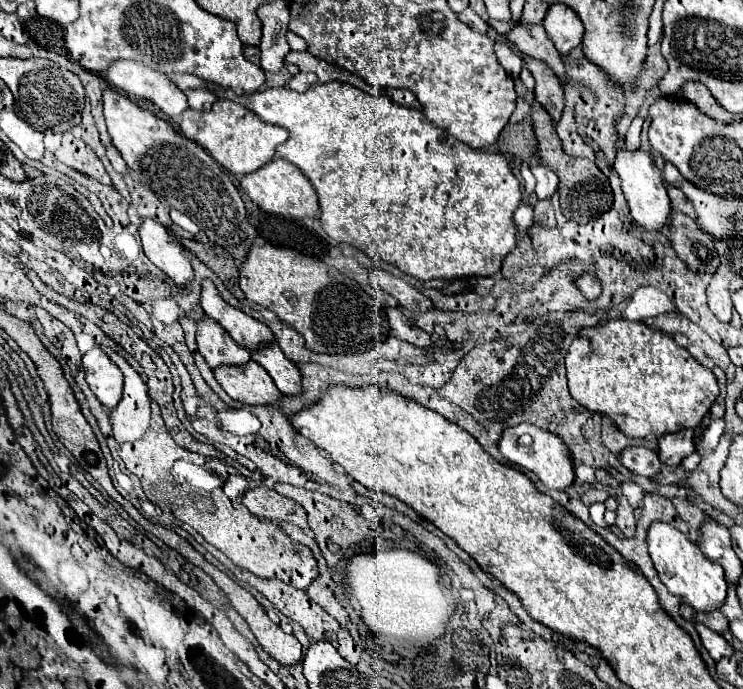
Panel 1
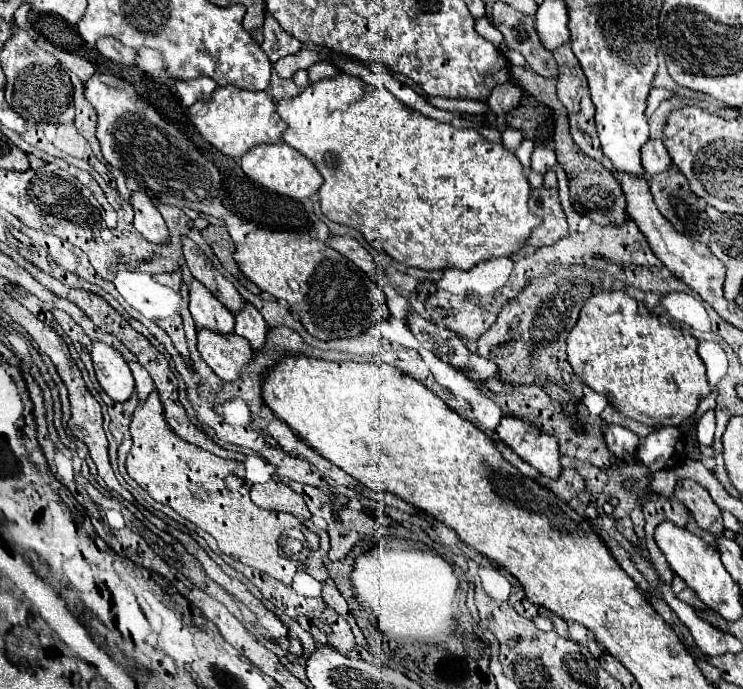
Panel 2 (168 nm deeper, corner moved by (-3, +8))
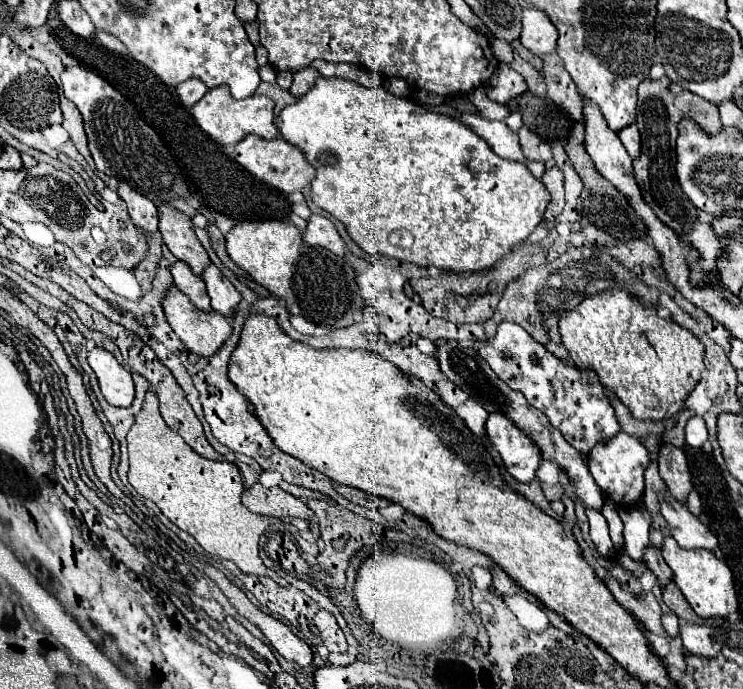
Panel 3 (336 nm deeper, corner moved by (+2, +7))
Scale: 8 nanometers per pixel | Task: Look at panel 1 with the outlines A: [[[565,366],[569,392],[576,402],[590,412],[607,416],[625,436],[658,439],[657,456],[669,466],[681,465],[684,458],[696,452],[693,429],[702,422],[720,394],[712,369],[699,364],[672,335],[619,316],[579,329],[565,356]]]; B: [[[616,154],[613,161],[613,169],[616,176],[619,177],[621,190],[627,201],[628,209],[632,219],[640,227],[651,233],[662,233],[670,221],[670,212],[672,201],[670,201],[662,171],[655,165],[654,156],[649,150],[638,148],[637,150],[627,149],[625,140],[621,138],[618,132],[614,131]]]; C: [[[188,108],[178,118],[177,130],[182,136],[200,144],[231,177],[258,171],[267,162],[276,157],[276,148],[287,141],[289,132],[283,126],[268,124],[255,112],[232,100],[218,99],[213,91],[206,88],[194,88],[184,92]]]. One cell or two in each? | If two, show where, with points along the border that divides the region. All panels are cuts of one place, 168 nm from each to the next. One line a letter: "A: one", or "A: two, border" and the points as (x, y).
A: two, border (692, 429), (687, 428), (666, 432), (658, 439)
B: one
C: two, border (218, 99), (206, 111), (188, 108)

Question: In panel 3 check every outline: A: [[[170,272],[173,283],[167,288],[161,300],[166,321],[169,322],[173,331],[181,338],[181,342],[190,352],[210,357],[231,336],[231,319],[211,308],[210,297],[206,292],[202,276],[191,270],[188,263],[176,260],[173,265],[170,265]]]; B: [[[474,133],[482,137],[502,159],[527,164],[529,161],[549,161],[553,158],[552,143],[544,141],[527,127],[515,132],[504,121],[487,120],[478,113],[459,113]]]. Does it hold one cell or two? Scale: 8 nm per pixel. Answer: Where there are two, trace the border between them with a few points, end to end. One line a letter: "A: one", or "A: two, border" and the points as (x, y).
A: two, border (172, 283), (198, 308), (211, 310)
B: two, border (516, 132), (518, 143), (527, 162)

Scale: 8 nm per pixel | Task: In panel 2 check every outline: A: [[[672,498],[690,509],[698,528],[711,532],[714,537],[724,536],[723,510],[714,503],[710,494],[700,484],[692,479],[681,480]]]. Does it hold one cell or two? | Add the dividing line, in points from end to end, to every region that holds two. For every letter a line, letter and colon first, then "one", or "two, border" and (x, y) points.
A: one

